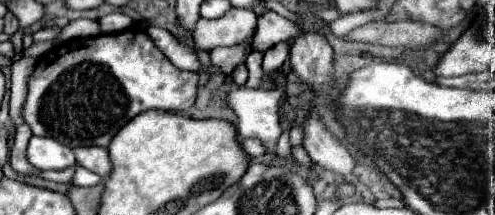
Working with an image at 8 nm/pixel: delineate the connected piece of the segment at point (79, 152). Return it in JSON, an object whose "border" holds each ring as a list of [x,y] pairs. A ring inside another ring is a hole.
{"border":[[[81,146],[75,148],[75,158],[81,166],[85,166],[87,170],[99,174],[101,178],[107,178],[111,174],[111,158],[109,158],[109,150],[107,148],[97,148],[97,146]]]}

